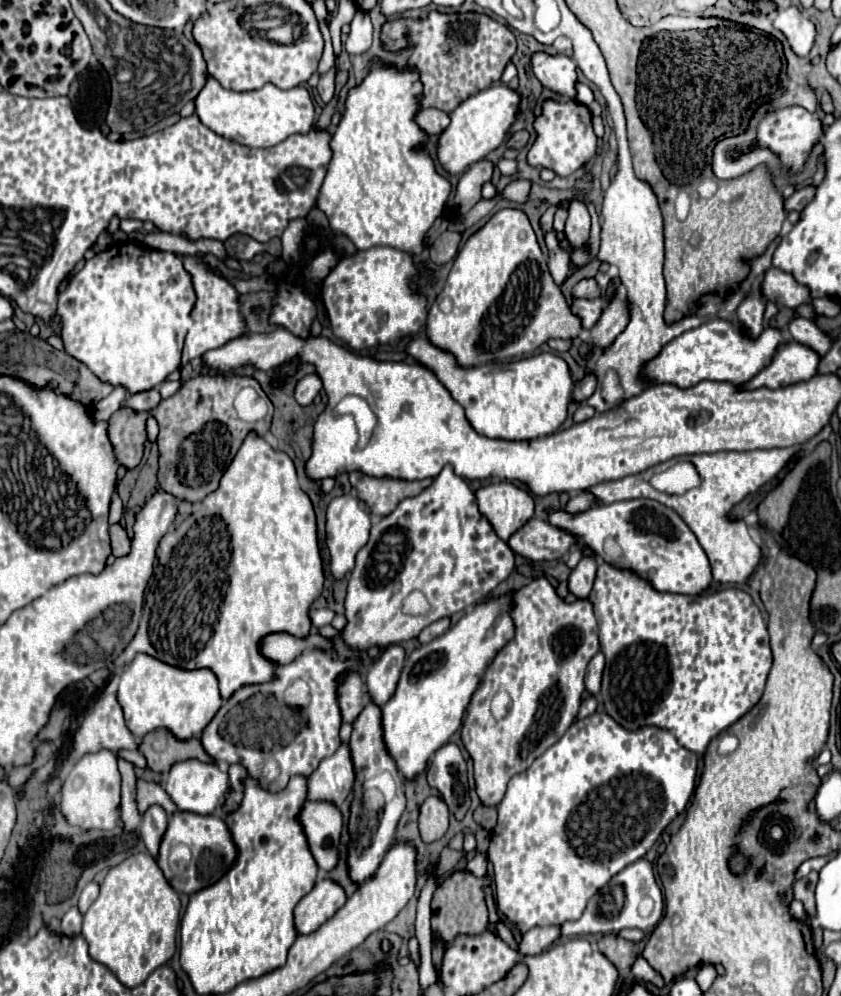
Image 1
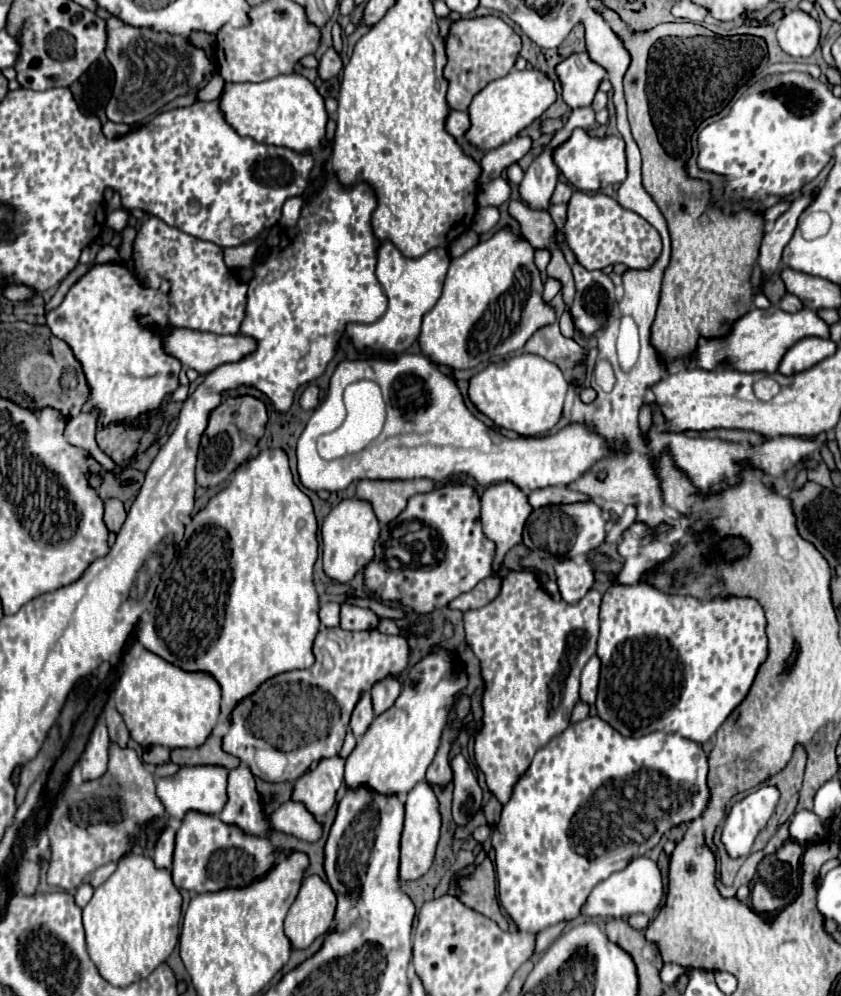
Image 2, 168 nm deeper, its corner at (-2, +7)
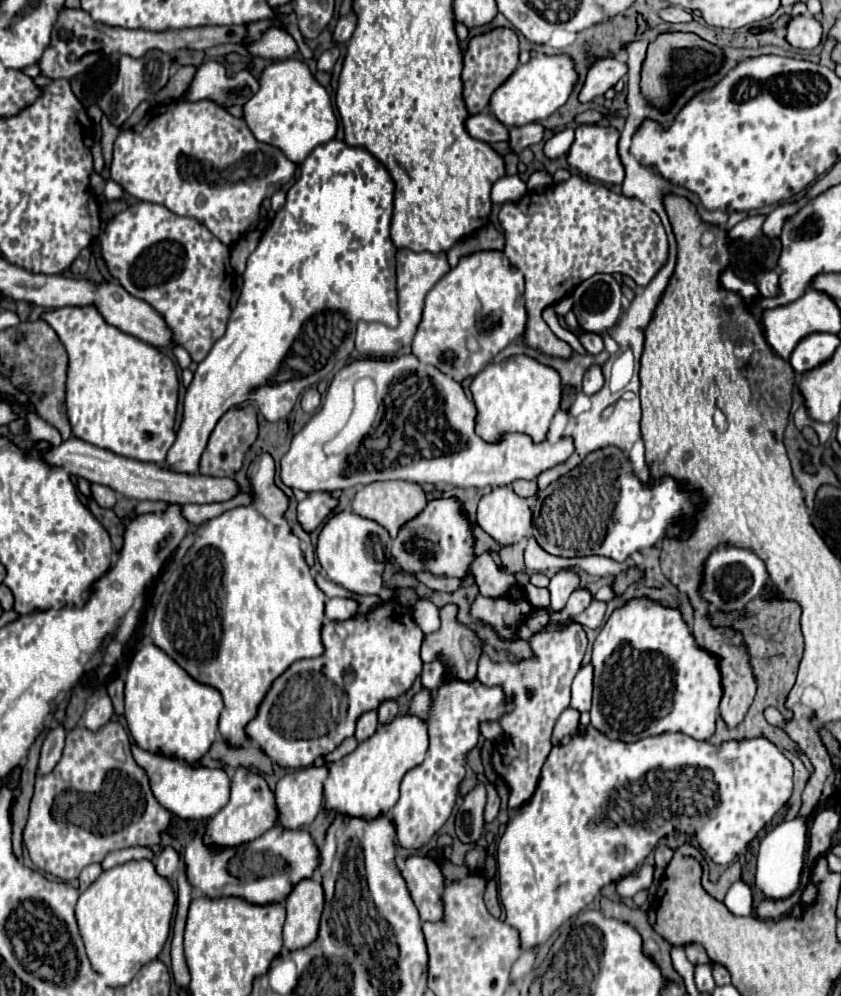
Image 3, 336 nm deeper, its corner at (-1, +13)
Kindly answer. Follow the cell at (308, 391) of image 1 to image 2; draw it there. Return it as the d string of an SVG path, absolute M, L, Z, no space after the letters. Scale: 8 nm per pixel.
M308 385L300 397L300 407L304 411L310 411L310 409L316 409L318 405L318 387L316 385Z

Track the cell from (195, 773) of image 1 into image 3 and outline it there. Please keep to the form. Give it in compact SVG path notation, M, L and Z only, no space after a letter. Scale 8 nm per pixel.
M137 745L131 747L137 765L141 765L151 781L151 791L155 799L169 809L173 815L181 819L209 819L213 817L229 799L229 775L225 769L207 769L207 767L187 767L177 759L155 755L149 751L139 749Z

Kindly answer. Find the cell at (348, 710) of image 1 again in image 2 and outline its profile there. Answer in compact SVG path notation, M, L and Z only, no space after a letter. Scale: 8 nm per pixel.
M364 693L364 697L360 699L360 705L356 705L356 709L352 713L352 721L350 721L354 737L360 739L372 721L374 721L374 709L372 709L372 701L370 701L370 693Z

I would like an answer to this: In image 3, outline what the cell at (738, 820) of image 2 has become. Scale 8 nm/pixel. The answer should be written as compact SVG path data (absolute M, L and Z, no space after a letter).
M591 725L585 735L575 729L567 745L553 745L535 795L513 811L499 839L497 877L505 921L519 929L523 949L541 947L557 927L585 909L601 887L633 873L669 831L683 831L697 839L705 857L715 863L733 863L789 799L791 775L789 759L767 739L741 741L735 751L735 743L715 747L683 733L619 743Z

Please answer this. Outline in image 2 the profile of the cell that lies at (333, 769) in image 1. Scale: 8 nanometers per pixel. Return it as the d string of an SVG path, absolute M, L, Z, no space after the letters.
M330 757L318 763L314 771L304 773L294 789L292 801L300 801L314 817L322 817L334 805L336 791L344 781L344 759Z

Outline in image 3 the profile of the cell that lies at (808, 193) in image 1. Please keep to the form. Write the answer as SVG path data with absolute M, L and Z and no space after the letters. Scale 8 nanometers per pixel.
M753 215L753 217L747 217L747 219L739 221L739 223L729 231L729 237L731 237L733 241L741 241L741 243L749 241L751 237L755 237L755 235L761 231L761 225L763 225L765 217L767 217L767 215Z

